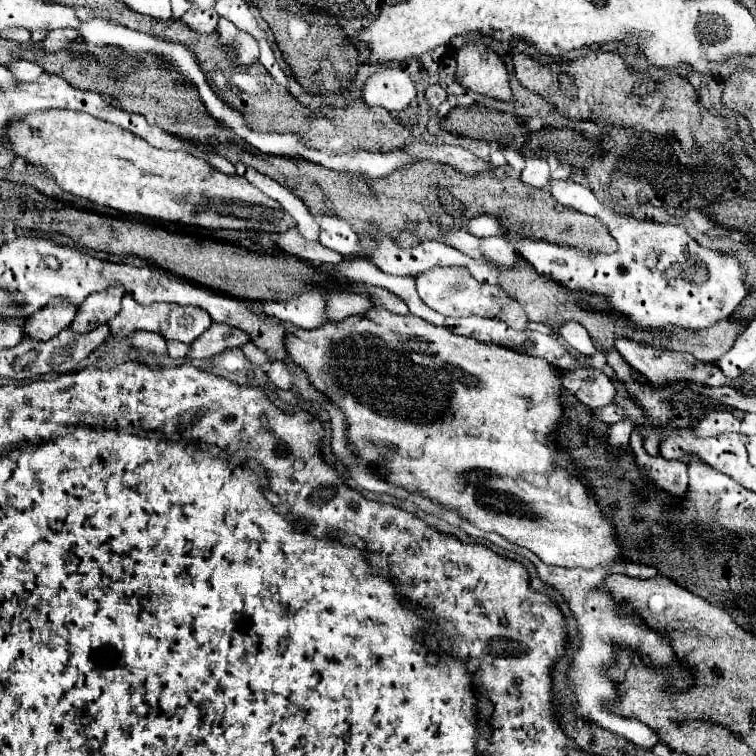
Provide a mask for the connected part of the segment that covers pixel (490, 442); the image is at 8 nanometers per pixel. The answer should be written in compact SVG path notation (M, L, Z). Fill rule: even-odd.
M369 308L363 316L351 316L341 322L325 322L323 326L313 330L299 328L291 322L281 322L281 326L285 328L285 350L289 358L307 372L311 386L315 386L321 394L325 394L333 404L341 408L347 422L349 448L359 458L361 466L369 466L377 470L387 482L395 486L403 486L409 492L417 492L435 504L455 510L461 518L469 520L473 526L477 526L483 532L501 534L509 542L537 554L545 564L565 566L565 568L575 568L575 566L597 568L597 566L613 566L617 562L627 562L619 552L619 542L613 532L613 524L605 520L593 496L575 478L575 470L567 462L567 456L561 454L553 444L551 432L557 428L561 420L559 394L563 392L563 388L561 388L561 380L557 380L557 372L553 372L553 366L549 366L547 360L519 354L497 344L485 344L467 336L459 336L453 334L449 328L435 326L419 316L393 314L385 308Z

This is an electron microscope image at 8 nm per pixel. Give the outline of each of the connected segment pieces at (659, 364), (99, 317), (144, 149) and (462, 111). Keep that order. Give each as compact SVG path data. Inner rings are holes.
M615 340L615 346L617 346L619 354L637 372L647 376L647 380L653 386L659 386L659 388L665 388L665 386L675 384L675 382L695 382L695 384L703 384L703 386L725 386L725 384L729 384L729 386L735 386L735 388L741 384L741 380L725 378L719 372L719 368L695 360L691 354L683 354L683 352L657 352L655 348L645 348L645 344L629 344L629 340Z
M109 288L105 292L97 292L93 296L87 296L85 302L79 306L75 320L71 322L71 330L77 334L85 334L95 330L101 324L107 324L113 316L117 316L121 308L121 298L123 298L123 288Z
M43 110L31 112L21 120L11 122L5 128L7 144L11 146L13 154L23 158L31 166L41 166L47 170L49 178L57 182L69 194L85 198L99 206L109 206L123 214L141 214L145 218L167 220L167 222L181 222L187 226L199 226L209 230L229 228L229 230L265 230L265 232L279 232L291 224L291 216L269 196L261 190L251 186L243 176L225 176L211 168L207 162L193 158L187 152L169 152L153 148L145 144L139 136L117 128L105 120L89 116L85 112L73 110Z
M475 106L453 108L445 116L441 128L449 130L451 134L473 140L497 142L501 148L513 148L513 150L519 150L527 136L525 128L515 120L515 116L485 108L481 110Z

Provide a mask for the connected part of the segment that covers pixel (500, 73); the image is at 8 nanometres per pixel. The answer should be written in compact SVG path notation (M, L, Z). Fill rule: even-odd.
M469 44L457 52L455 82L499 102L509 102L513 98L509 88L509 72L503 60L485 44Z

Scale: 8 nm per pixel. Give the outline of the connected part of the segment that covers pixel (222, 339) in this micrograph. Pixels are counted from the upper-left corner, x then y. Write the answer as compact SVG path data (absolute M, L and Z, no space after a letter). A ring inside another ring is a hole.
M211 324L209 330L205 330L189 348L187 360L193 358L211 358L215 354L221 354L223 350L243 346L249 342L249 336L245 332L237 332L237 328L225 328L223 324Z

